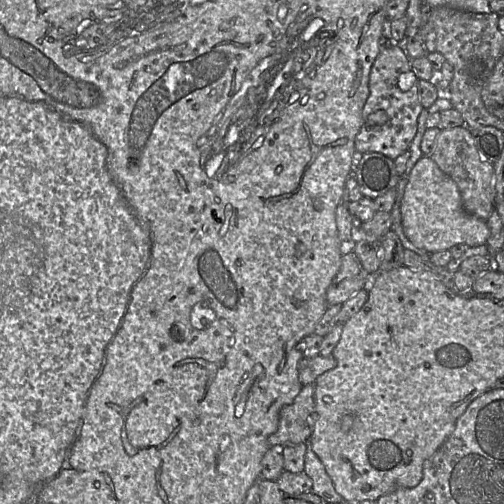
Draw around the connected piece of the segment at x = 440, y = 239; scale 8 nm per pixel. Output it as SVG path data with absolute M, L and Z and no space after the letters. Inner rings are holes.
M424 155L407 178L401 201L401 222L407 238L429 254L448 250L458 244L469 247L483 245L490 235L487 222L464 209L456 183L429 156Z

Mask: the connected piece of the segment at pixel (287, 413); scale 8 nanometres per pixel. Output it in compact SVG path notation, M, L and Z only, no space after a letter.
M315 383L304 385L293 403L279 413L277 430L268 437L270 447L298 445L311 436L315 425Z

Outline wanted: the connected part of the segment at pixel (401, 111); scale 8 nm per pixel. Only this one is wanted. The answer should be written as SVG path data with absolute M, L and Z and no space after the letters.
M388 37L381 39L380 52L369 75L369 96L362 110L362 125L354 141L357 156L377 152L394 161L399 155L408 150L417 131L418 117L424 109L419 100L419 79L411 71L410 62L411 59L403 46L392 42Z

